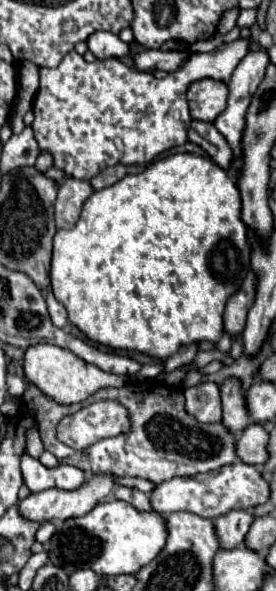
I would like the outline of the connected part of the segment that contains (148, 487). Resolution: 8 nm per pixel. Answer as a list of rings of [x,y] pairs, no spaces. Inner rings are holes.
[[[114,476],[114,484],[116,484],[116,486],[136,488],[136,490],[146,492],[146,494],[150,494],[150,492],[154,490],[154,484],[152,484],[152,482],[148,482],[148,480],[144,480],[144,478],[128,478],[128,476],[120,478],[120,476]]]

